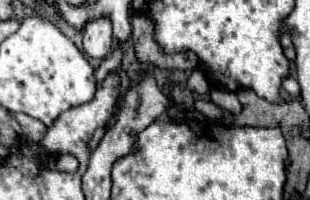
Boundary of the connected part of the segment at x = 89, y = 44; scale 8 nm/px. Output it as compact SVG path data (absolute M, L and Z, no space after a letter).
M108 19L88 23L84 29L84 51L94 59L104 59L112 49L112 25Z

